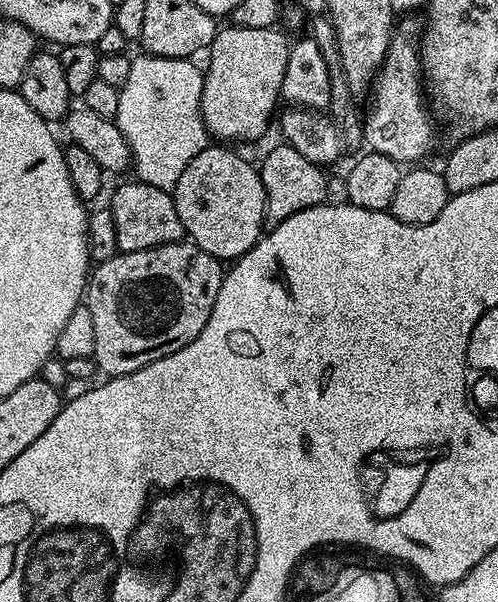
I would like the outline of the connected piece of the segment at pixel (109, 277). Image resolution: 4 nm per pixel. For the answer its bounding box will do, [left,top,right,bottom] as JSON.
[84,240,223,376]

